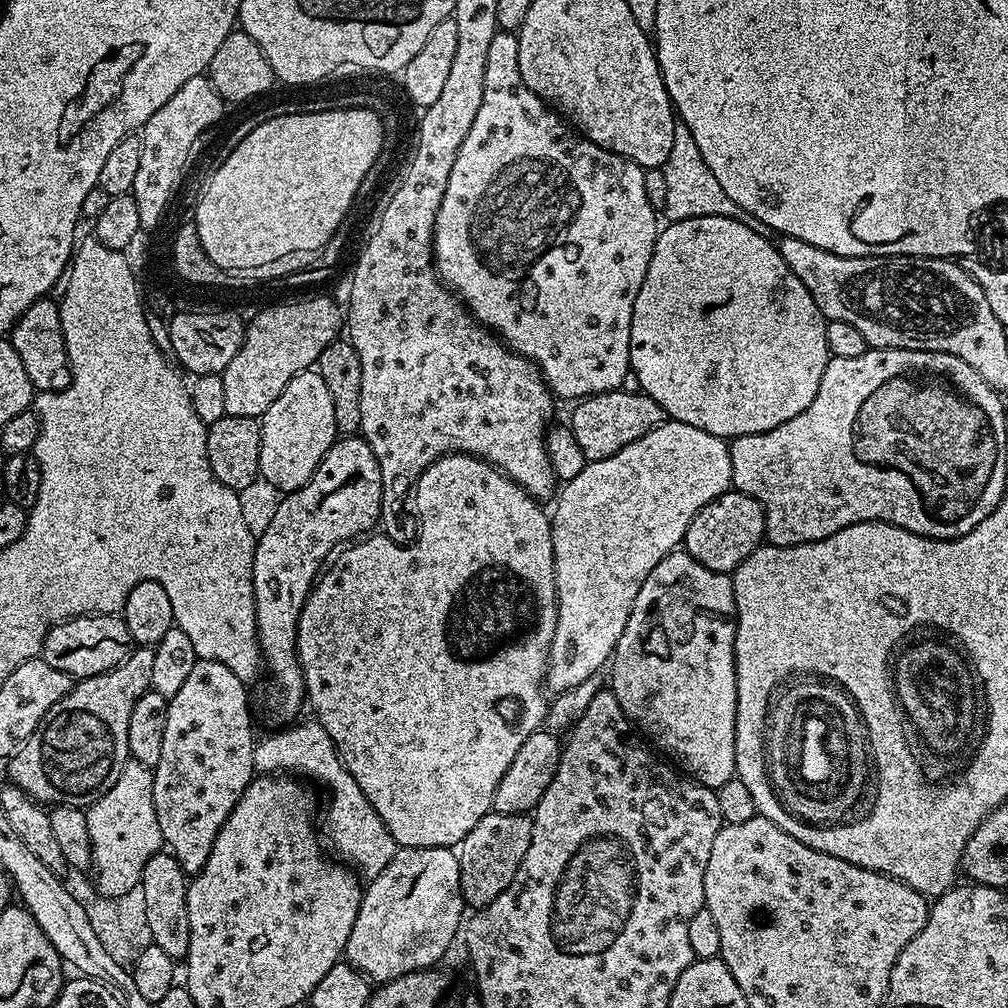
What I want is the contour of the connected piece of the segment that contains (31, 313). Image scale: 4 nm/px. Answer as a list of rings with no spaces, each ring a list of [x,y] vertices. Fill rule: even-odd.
[[[55,299],[36,300],[12,326],[10,339],[18,358],[22,358],[22,367],[30,378],[33,389],[41,392],[61,392],[72,385],[72,368],[68,365],[66,342],[62,334],[60,306]]]

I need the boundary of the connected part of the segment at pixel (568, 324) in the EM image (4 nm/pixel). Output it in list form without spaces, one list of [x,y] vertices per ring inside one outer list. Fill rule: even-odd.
[[[498,30],[494,34],[494,39],[490,41],[490,51],[486,57],[486,82],[482,88],[482,106],[478,106],[478,114],[474,118],[474,126],[470,126],[470,134],[466,134],[466,142],[462,142],[462,150],[458,150],[458,158],[454,158],[454,170],[450,170],[450,182],[446,182],[446,194],[442,198],[442,206],[436,219],[436,234],[432,237],[432,247],[434,249],[434,263],[437,273],[447,287],[451,288],[461,300],[466,302],[466,307],[485,328],[494,330],[495,335],[499,336],[512,351],[517,352],[520,356],[525,356],[527,360],[532,361],[540,369],[542,378],[548,383],[548,389],[552,391],[553,397],[561,401],[572,400],[579,402],[585,396],[597,396],[603,392],[614,392],[621,387],[620,384],[624,379],[630,376],[630,322],[634,314],[634,298],[638,298],[638,290],[642,290],[642,278],[646,278],[646,270],[650,266],[650,254],[654,254],[654,242],[658,235],[658,223],[656,224],[657,209],[650,206],[646,199],[646,186],[642,182],[644,169],[625,156],[614,154],[594,142],[590,142],[586,137],[581,136],[579,132],[573,130],[549,105],[545,104],[526,82],[522,82],[522,74],[518,70],[518,35],[516,32],[506,32]]]

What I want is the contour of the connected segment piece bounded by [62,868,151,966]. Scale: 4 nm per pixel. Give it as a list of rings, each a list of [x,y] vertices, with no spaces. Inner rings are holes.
[[[68,868],[62,879],[69,893],[86,910],[90,926],[110,958],[114,958],[119,964],[129,965],[151,943],[149,926],[146,924],[146,894],[139,885],[120,896],[102,896],[96,891],[93,879],[83,868]]]

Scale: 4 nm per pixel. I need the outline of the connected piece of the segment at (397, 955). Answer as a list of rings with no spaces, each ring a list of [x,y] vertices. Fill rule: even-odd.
[[[397,847],[390,866],[367,881],[363,889],[358,918],[354,918],[354,930],[350,930],[344,956],[357,973],[364,975],[365,972],[380,986],[411,972],[435,969],[439,965],[436,963],[447,954],[448,947],[458,940],[464,912],[466,916],[466,905],[460,895],[460,857],[453,849]]]

